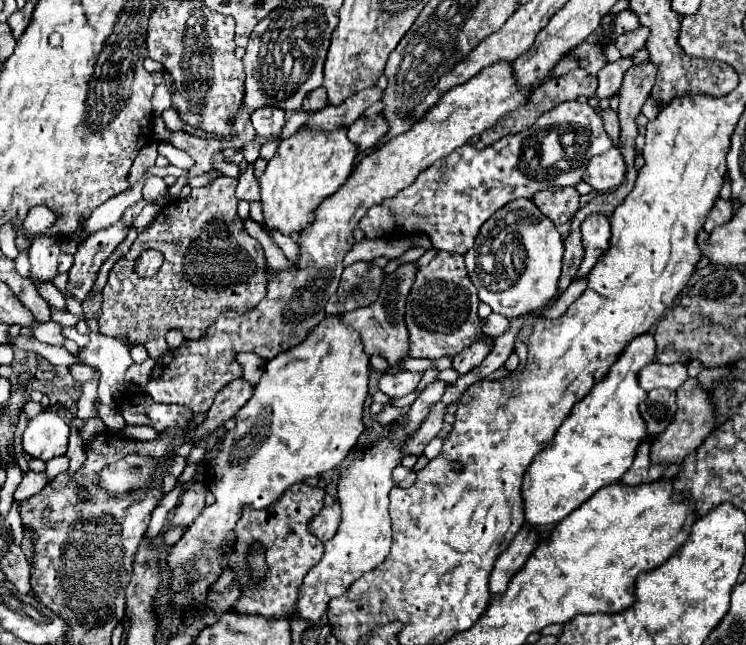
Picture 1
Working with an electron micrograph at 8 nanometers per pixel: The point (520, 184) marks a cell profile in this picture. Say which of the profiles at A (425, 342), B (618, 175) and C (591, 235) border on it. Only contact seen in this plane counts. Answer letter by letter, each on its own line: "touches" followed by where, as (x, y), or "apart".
A: touches (451, 252)
B: touches (590, 158)
C: apart

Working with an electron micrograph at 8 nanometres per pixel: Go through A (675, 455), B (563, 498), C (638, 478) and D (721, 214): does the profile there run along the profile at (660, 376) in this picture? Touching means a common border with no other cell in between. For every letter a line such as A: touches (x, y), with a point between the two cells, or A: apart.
A: touches (682, 384)
B: touches (638, 375)
C: apart
D: apart

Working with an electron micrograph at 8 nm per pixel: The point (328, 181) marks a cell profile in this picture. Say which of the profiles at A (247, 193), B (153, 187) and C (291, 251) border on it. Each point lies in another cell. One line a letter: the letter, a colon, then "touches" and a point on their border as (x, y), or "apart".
A: touches (259, 188)
B: apart
C: touches (281, 233)

